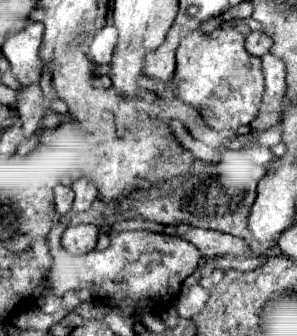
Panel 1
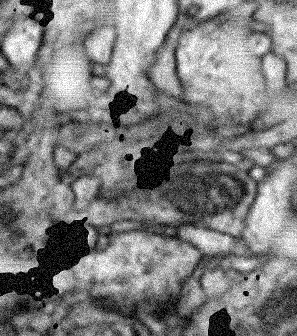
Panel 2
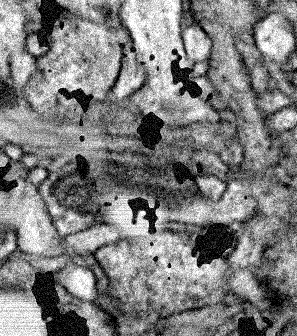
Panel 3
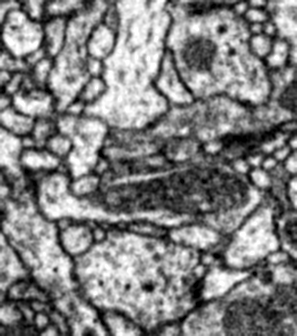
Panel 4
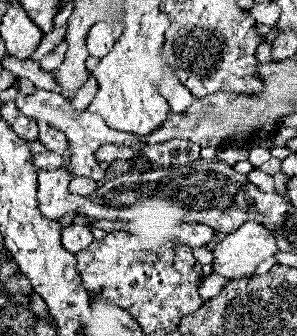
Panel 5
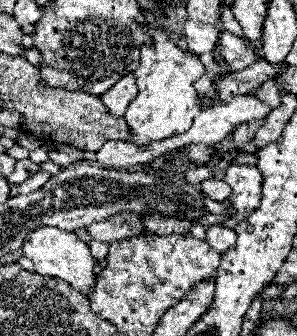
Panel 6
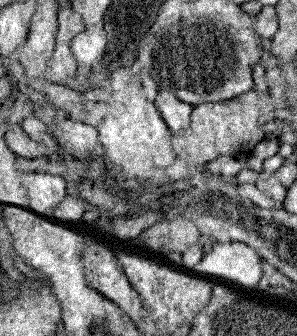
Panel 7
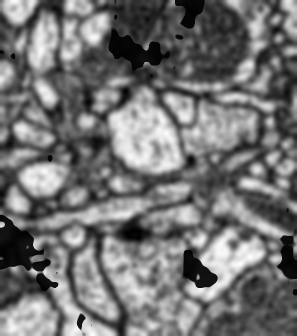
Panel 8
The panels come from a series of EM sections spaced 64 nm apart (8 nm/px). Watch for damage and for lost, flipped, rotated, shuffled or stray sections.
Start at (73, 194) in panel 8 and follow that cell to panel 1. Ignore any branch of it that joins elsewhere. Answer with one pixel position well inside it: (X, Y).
(85, 194)

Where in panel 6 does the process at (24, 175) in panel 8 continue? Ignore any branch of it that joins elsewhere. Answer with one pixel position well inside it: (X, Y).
(246, 181)

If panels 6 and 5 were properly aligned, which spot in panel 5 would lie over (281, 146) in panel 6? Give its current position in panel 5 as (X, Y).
(15, 146)

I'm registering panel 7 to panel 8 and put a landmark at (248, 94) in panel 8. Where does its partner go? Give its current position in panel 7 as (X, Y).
(244, 103)

